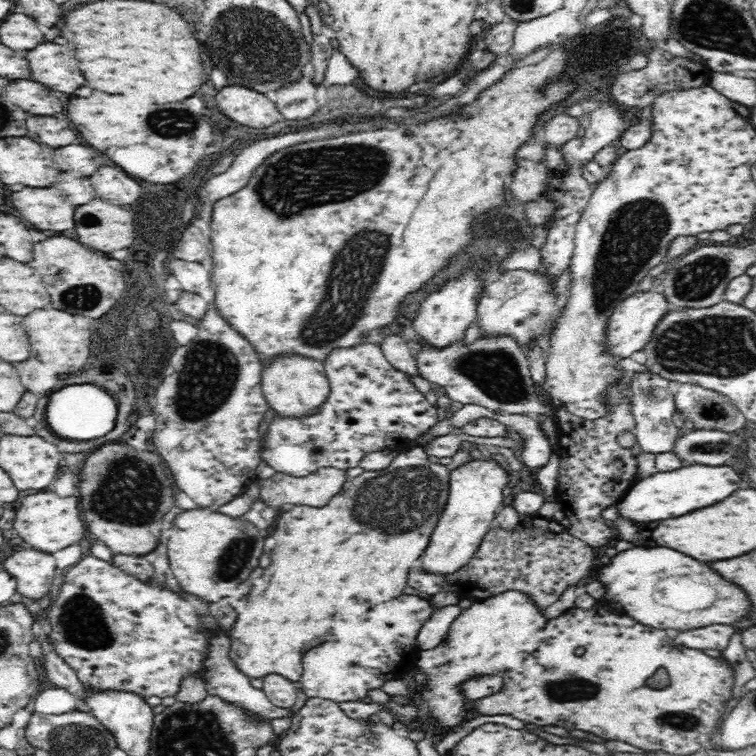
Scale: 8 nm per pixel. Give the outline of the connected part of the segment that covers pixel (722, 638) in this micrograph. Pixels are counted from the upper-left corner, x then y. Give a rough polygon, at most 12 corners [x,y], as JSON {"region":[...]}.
{"region":[[714,624],[678,632],[674,642],[688,648],[724,650],[734,628]]}

